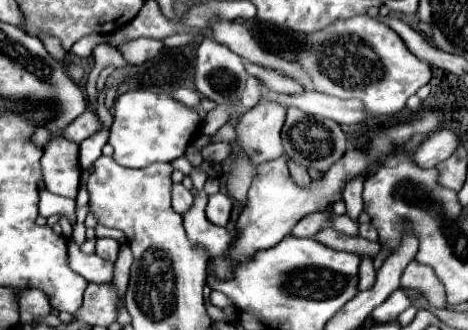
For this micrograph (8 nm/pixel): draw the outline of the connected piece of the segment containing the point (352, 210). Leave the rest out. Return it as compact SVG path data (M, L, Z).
M365 176L357 178L357 180L351 180L345 190L343 190L343 202L347 206L347 216L351 220L357 220L359 214L363 212L363 198L361 198L361 192L363 192L363 180Z

